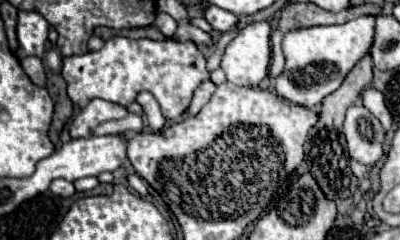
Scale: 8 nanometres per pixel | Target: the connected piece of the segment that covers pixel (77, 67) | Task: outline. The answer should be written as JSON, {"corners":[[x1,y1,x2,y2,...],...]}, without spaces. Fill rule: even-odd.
{"corners":[[113,36,99,52,85,52,79,56,63,58,63,78,67,92,77,108,85,108,93,98,105,98,109,102,129,106,139,92,151,92,161,106,167,120,177,122,187,112,195,88,209,80,205,68,205,56,191,40,181,42,175,38,131,40,125,36]]}

